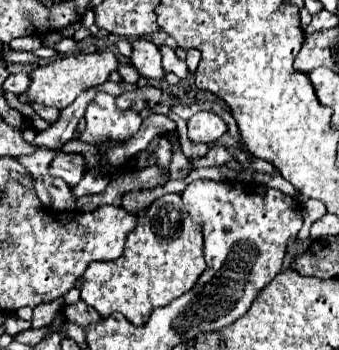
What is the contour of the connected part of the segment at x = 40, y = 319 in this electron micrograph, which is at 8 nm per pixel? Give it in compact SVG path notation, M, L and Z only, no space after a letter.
M64 298L36 306L32 314L32 328L46 328L52 322L54 314L60 312L62 308L64 308Z

